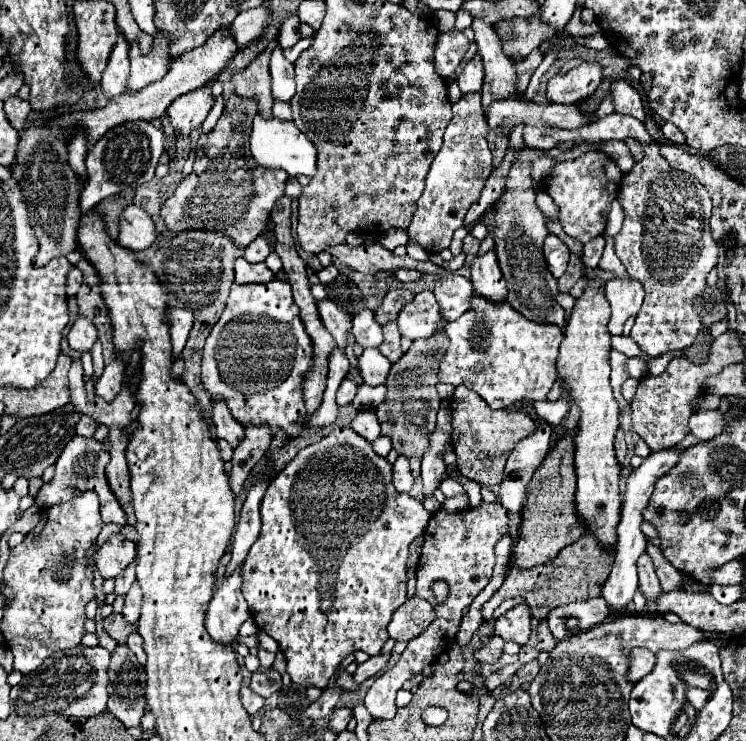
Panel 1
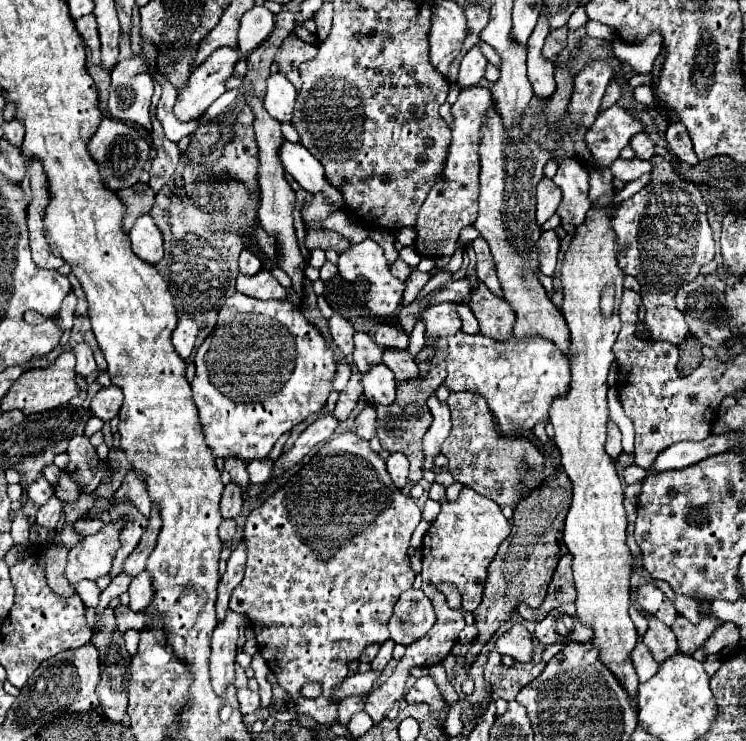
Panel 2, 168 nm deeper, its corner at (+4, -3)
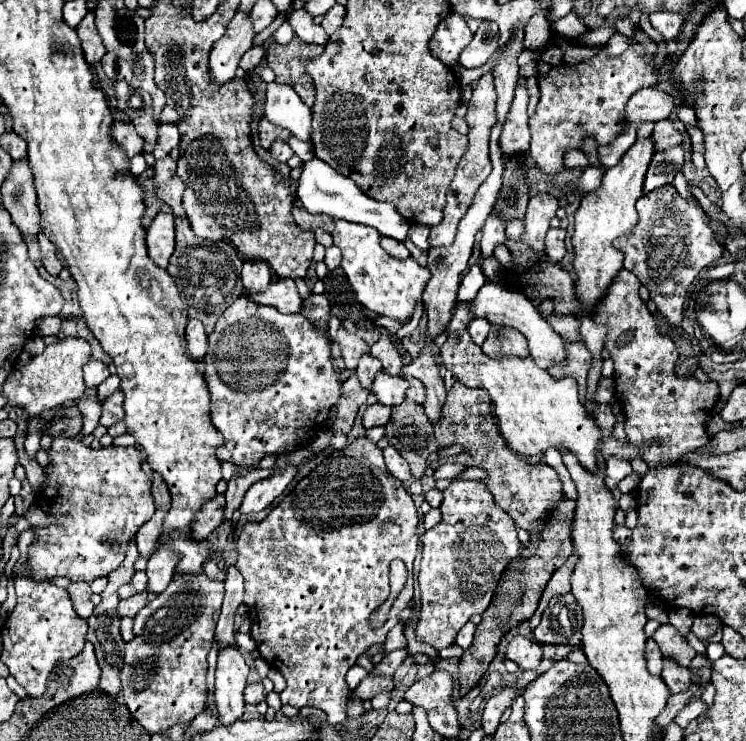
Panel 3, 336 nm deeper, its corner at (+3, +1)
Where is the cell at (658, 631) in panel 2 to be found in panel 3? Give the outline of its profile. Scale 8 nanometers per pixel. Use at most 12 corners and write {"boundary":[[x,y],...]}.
{"boundary":[[671,659],[663,663],[663,681],[671,693],[691,687],[689,669],[677,667]]}

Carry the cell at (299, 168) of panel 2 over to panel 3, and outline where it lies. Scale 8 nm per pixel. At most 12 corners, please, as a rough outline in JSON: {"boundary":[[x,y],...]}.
{"boundary":[[317,157],[297,197],[309,213],[375,227],[405,241],[411,223],[393,203],[363,195]]}

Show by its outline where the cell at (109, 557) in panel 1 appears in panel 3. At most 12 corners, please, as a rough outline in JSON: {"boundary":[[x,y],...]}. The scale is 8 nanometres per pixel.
{"boundary":[[55,437],[33,581],[115,571],[153,513],[135,447]]}

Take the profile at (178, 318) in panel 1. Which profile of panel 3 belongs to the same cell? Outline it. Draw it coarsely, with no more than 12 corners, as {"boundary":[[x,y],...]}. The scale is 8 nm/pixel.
{"boundary":[[199,319],[185,329],[189,355],[197,361],[207,353],[207,335]]}

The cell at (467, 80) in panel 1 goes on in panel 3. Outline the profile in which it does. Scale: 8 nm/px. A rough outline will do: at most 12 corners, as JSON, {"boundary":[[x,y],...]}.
{"boundary":[[481,23],[459,63],[481,67],[497,49],[499,27]]}

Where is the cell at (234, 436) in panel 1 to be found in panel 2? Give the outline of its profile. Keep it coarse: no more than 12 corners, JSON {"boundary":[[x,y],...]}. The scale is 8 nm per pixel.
{"boundary":[[226,457],[224,469],[244,491],[248,487],[246,465],[240,457]]}

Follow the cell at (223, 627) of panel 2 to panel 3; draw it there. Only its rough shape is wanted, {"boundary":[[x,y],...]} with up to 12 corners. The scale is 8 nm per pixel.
{"boundary":[[237,647],[219,653],[219,723],[243,715],[249,667]]}

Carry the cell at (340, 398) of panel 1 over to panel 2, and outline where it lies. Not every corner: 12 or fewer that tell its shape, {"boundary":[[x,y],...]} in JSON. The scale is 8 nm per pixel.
{"boundary":[[354,373],[348,387],[336,401],[334,415],[344,421],[362,395],[360,373]]}

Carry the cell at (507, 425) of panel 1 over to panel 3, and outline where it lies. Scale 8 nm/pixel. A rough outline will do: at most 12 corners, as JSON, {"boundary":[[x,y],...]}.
{"boundary":[[457,381],[435,435],[463,445],[517,527],[541,539],[563,499],[549,465],[509,449],[485,389]]}

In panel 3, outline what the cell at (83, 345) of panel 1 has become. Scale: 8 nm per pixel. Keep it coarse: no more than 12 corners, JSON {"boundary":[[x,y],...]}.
{"boundary":[[103,361],[83,367],[85,385],[99,387],[111,375]]}

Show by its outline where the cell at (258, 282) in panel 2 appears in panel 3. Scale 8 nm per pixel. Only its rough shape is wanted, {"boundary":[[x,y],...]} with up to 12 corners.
{"boundary":[[273,279],[257,303],[299,313],[303,299],[293,279]]}

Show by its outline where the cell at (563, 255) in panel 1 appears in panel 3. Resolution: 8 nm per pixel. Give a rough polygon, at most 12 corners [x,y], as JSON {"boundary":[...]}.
{"boundary":[[549,229],[545,247],[553,261],[565,257],[565,229]]}

